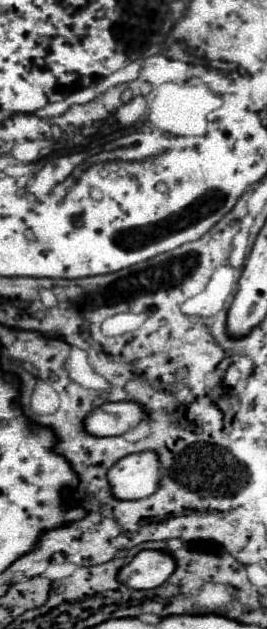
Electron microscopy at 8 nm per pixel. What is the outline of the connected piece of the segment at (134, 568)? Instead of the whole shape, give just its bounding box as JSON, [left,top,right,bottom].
[117,551,175,589]

